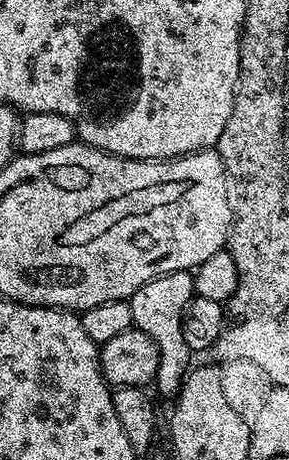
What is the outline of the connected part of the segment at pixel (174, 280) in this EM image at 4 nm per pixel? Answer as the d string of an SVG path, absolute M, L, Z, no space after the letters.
M180 270L152 278L147 284L143 284L143 288L139 288L139 292L135 292L127 300L134 327L147 332L147 336L155 340L155 348L159 348L159 368L155 387L157 386L161 394L176 395L191 369L189 363L191 351L187 339L183 336L183 312L194 297L193 274L187 270Z

